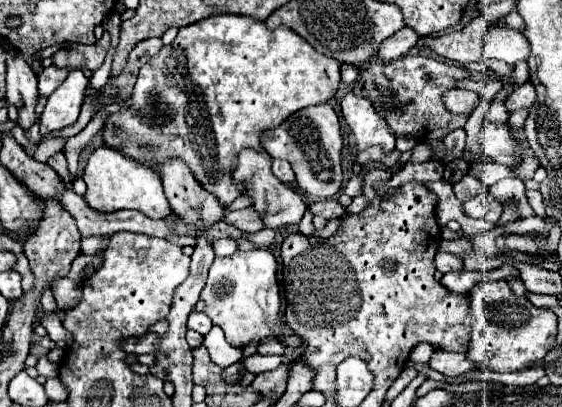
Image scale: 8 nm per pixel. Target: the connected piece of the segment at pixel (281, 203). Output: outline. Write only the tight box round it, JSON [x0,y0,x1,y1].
[232,150,306,228]

